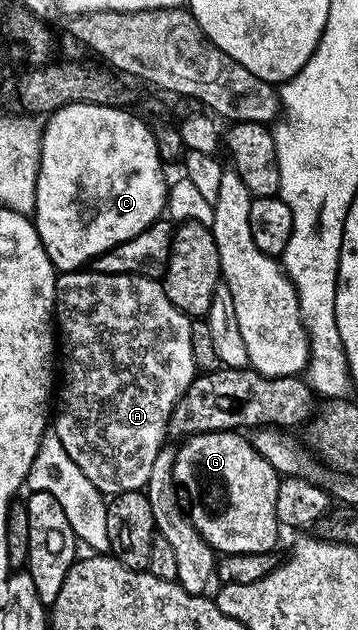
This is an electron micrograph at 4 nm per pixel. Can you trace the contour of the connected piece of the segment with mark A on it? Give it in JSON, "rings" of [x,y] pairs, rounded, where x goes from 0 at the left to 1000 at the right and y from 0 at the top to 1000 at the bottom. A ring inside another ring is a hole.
{"rings":[[[218,427],[159,438],[154,519],[165,527],[165,619],[154,627],[154,679],[198,729],[221,738],[243,760],[296,787],[391,779],[416,765],[422,738],[433,738],[433,725],[444,725],[453,710],[466,703],[478,656],[500,630],[511,630],[511,624],[539,610],[545,600],[531,511],[531,502],[514,500],[500,489],[478,484],[458,454],[441,444],[413,443],[405,437],[302,437],[285,430]]]}

